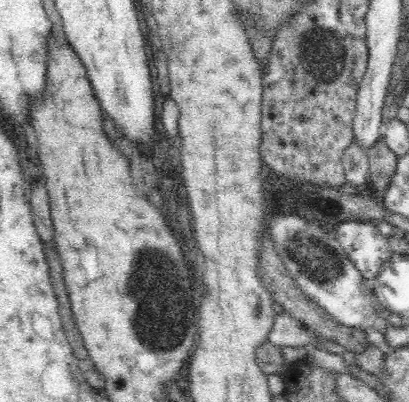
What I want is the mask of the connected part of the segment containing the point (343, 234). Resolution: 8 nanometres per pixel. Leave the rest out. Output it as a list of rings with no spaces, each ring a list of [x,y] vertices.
[[[346,221],[336,228],[336,237],[340,245],[345,249],[350,261],[360,270],[364,281],[373,282],[378,277],[380,270],[389,257],[393,256],[393,250],[388,244],[388,238],[384,237],[377,226],[377,221]]]

